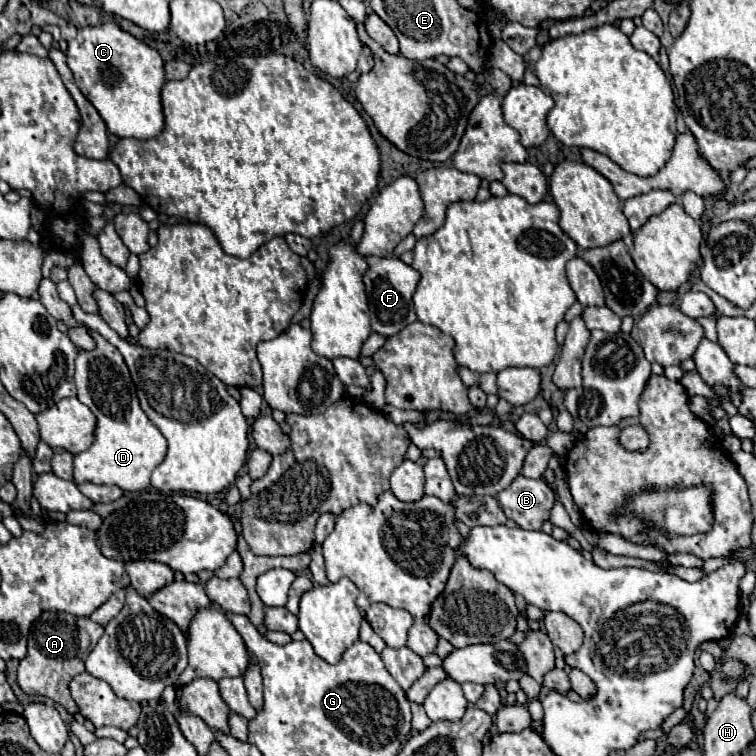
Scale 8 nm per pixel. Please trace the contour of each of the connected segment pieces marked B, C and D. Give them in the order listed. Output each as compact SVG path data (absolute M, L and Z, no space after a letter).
M523 474L495 498L505 516L525 530L541 530L541 524L549 520L549 512L555 504L555 494L543 480L531 480Z
M117 24L87 26L69 42L67 66L75 76L77 88L101 114L109 134L119 138L147 140L163 130L161 86L165 84L163 60L157 50L145 46Z
M49 278L41 280L39 294L41 294L43 306L49 310L49 314L53 318L61 320L67 328L83 326L89 332L89 336L95 340L95 348L89 352L79 350L77 360L75 360L77 398L95 414L97 428L95 428L93 444L87 450L75 454L73 480L77 484L83 484L83 482L107 484L107 486L113 484L113 486L119 486L123 492L145 490L149 486L149 476L151 476L153 468L157 468L161 464L161 460L165 458L167 440L151 424L151 420L145 416L145 412L141 412L135 384L129 376L123 356L97 330L75 320L71 306L57 296L55 284Z

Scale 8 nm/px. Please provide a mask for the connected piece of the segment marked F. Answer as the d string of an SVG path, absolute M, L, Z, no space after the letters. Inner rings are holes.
M369 256L369 270L363 276L365 288L367 288L367 298L369 298L369 310L371 310L371 330L389 338L397 332L401 332L403 328L403 318L405 318L405 326L413 324L417 320L415 312L413 312L413 304L411 304L411 296L415 292L417 286L417 270L413 270L411 266L403 264L399 258L375 258ZM373 274L377 274L379 278L375 278Z

